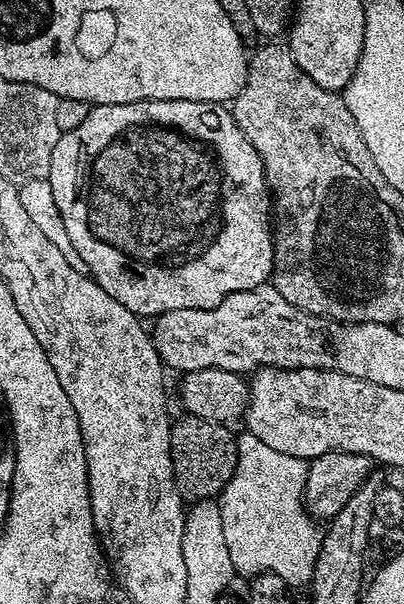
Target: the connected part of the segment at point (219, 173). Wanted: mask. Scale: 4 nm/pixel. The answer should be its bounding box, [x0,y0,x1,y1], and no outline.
[47,99,274,319]

